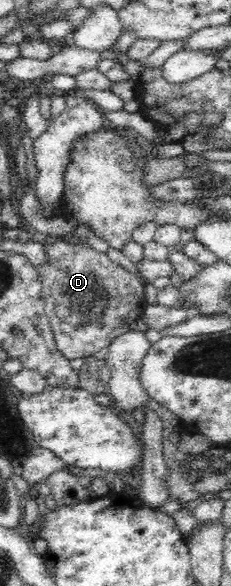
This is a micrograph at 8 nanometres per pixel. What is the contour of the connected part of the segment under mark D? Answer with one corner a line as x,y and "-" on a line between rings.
61,238
50,239
44,243
43,249
46,253
46,260
41,264
40,268
40,280
42,281
42,293
45,301
45,314
50,319
50,324
54,333
54,340
56,341
56,348
64,357
72,360
73,358
80,358
86,356
92,356
98,350
106,349
107,346
112,342
112,334
116,328
120,326
127,326
133,322
137,322
141,315
145,311
145,297
144,297
144,286
142,282
135,277
132,273
125,269
119,263
113,262
106,253
98,252
92,249
89,245
82,244
68,244
63,242

